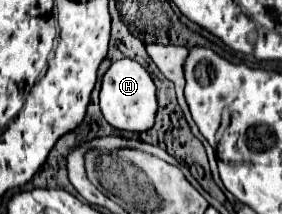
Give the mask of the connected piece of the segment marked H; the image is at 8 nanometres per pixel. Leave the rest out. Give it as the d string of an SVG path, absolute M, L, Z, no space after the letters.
M122 58L110 66L110 70L104 74L102 90L100 90L100 108L110 126L116 130L126 132L146 132L154 126L158 100L156 100L156 86L152 76L146 72L146 68L130 58Z

